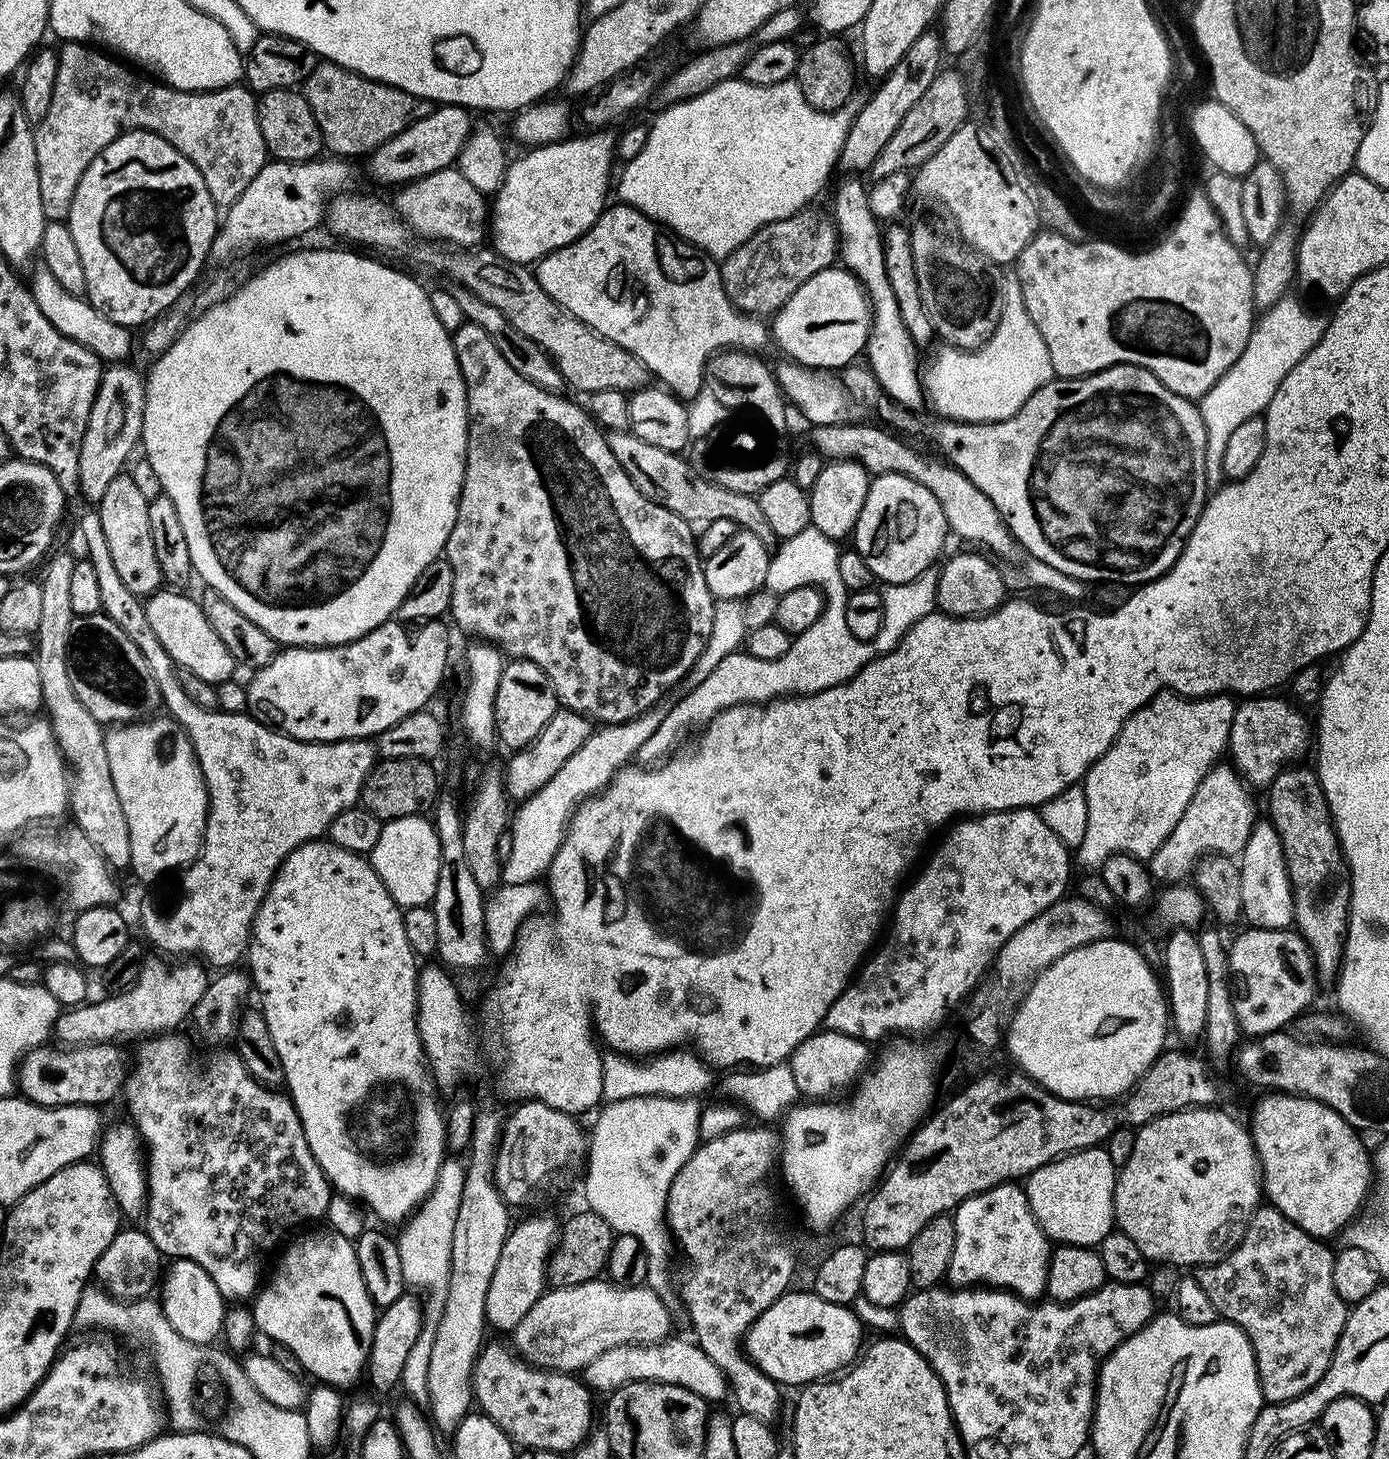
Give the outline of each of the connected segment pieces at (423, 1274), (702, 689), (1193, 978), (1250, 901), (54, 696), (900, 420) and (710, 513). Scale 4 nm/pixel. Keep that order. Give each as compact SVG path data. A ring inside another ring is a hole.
M449 1157L440 1167L438 1182L428 1195L424 1203L409 1217L403 1225L404 1230L396 1241L399 1246L399 1258L402 1265L402 1276L407 1287L424 1290L428 1299L424 1298L422 1307L423 1326L419 1332L418 1341L410 1350L409 1357L403 1367L401 1376L401 1389L417 1405L425 1405L429 1398L429 1383L427 1375L430 1368L431 1347L434 1335L437 1333L438 1322L445 1309L445 1296L449 1290L450 1253L453 1245L455 1219L458 1218L458 1207L461 1202L462 1186L465 1184L465 1163Z
M811 526L794 537L785 539L771 553L764 588L773 594L798 586L819 588L824 594L822 614L818 616L817 622L794 637L790 650L786 650L782 658L754 658L746 650L737 650L722 658L722 663L704 681L692 684L689 692L672 709L669 707L665 711L658 730L654 730L654 735L642 745L642 750L636 752L635 759L641 765L652 766L663 761L689 739L688 732L695 733L703 729L719 712L724 712L735 704L766 704L785 696L810 696L813 692L844 684L877 656L884 656L894 650L894 646L898 646L898 642L910 630L910 626L914 626L914 622L937 611L936 595L940 573L935 567L931 567L922 570L918 578L910 578L910 582L883 585L880 592L885 610L882 628L874 639L859 641L846 623L849 590L842 586L838 570L840 553L837 541L826 538L822 530Z
M1178 928L1169 931L1167 936L1168 941L1165 942L1164 948L1162 944L1162 956L1164 952L1164 972L1162 971L1162 976L1166 981L1166 999L1170 1013L1170 1028L1175 1035L1177 1032L1184 1040L1199 1041L1204 1035L1204 1027L1206 1026L1206 1005L1208 995L1210 995L1210 982L1206 979L1206 965L1202 959L1200 937L1190 928Z
M1257 822L1252 827L1244 851L1238 857L1242 874L1243 919L1253 928L1292 928L1294 924L1294 894L1286 870L1286 858L1278 830L1270 822Z
M68 552L51 555L46 562L48 566L44 570L44 580L39 581L42 590L42 615L34 633L34 659L42 686L42 708L43 711L48 711L46 719L52 726L56 744L64 755L64 763L70 773L68 804L69 813L75 818L75 825L99 851L110 869L127 869L130 865L130 826L126 826L126 814L122 810L121 800L118 799L118 790L114 790L114 778L110 778L110 758L106 758L104 741L106 728L97 722L90 710L86 710L86 706L82 706L82 702L78 702L78 694L74 694L74 686L70 686L68 647L72 641L72 623L77 618L70 603L70 581L74 575L76 561L77 557Z
M795 362L783 363L775 365L774 368L776 380L780 383L780 391L784 393L787 403L793 409L796 407L812 423L812 426L855 424L863 421L867 417L864 416L867 412L877 412L885 420L881 420L885 425L901 433L916 432L920 428L920 420L916 417L919 415L896 404L889 396L885 396L871 368L863 363L853 362L848 367L839 369L838 374L828 370L808 368L804 364Z
M612 430L607 433L610 454L618 458L618 466L626 470L630 482L638 486L638 490L646 498L650 498L658 506L666 506L674 514L678 514L696 526L714 522L718 518L730 518L741 529L754 534L769 550L775 549L778 539L770 528L766 515L762 514L757 497L750 494L734 494L734 490L722 490L722 486L711 484L699 471L688 468L684 456L667 452L659 446L651 445L638 438L631 430Z

